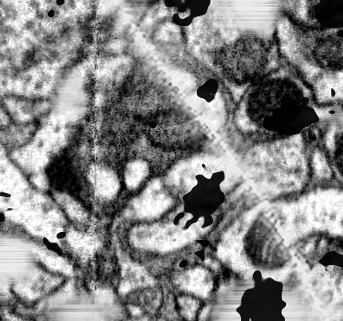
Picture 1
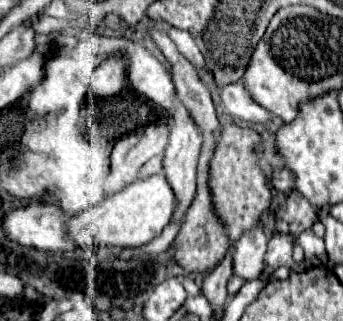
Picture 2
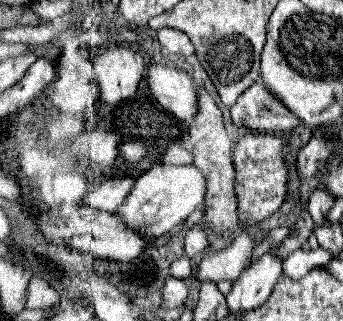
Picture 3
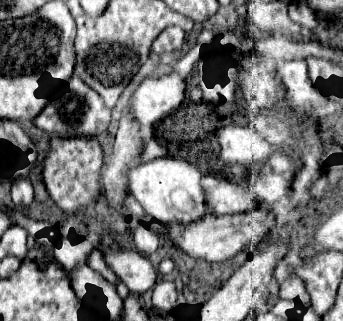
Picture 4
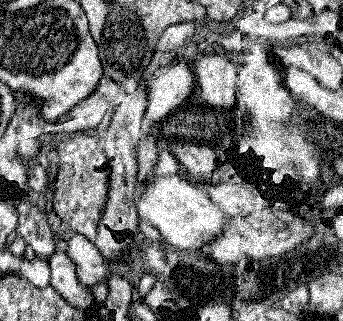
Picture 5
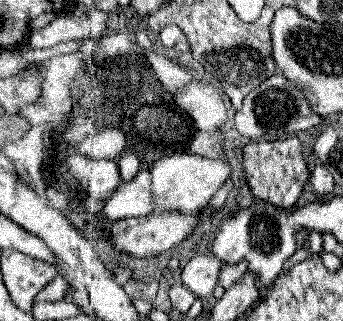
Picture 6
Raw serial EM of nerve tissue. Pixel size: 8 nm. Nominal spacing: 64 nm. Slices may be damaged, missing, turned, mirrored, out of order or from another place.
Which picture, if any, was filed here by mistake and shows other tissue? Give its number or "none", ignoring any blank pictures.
none

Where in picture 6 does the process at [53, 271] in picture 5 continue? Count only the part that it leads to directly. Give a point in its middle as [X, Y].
[243, 294]

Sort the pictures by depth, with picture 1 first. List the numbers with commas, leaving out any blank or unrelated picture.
1, 6, 4, 3, 5, 2

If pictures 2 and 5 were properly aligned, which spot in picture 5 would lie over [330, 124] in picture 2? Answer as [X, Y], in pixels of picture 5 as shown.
[24, 118]

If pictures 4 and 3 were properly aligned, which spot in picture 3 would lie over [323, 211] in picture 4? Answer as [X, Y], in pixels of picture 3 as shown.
[19, 211]

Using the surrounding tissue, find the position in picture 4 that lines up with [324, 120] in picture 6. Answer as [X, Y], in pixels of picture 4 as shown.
[18, 120]

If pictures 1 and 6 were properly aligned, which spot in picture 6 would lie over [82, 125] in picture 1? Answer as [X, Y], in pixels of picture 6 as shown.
[78, 120]

